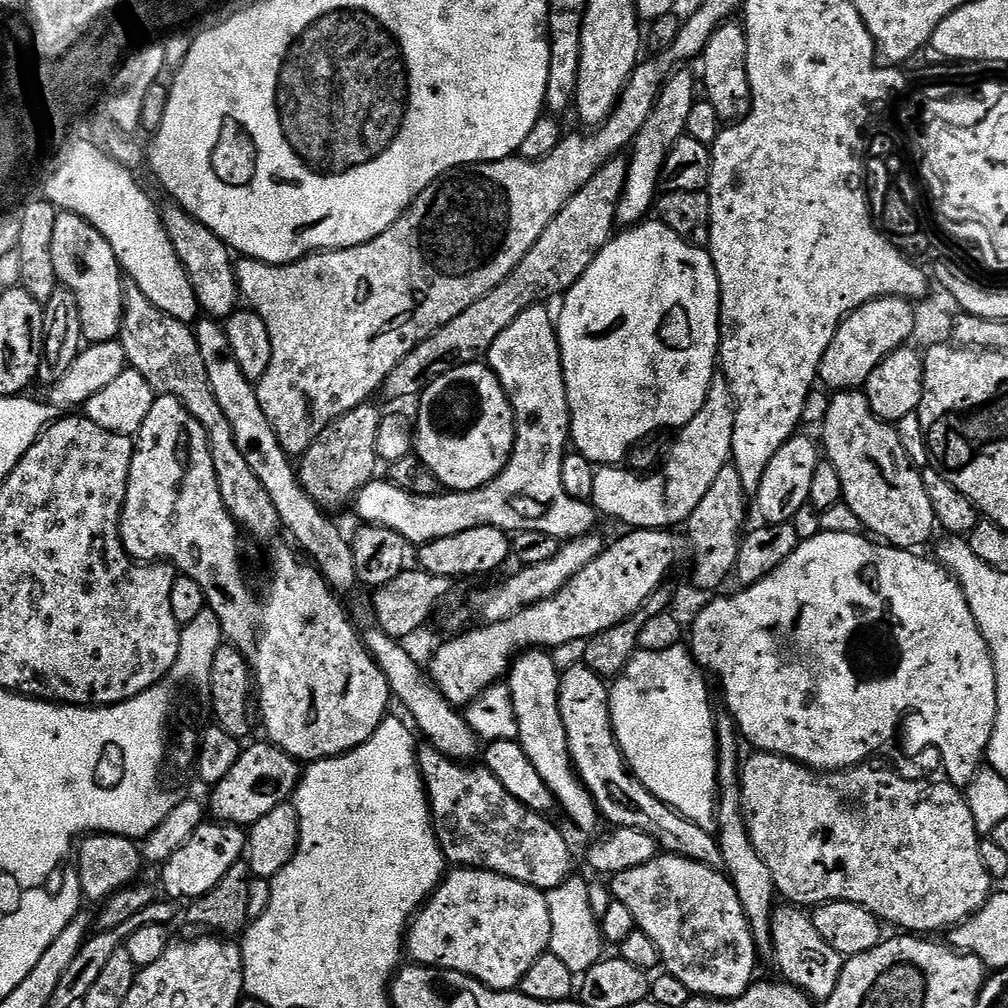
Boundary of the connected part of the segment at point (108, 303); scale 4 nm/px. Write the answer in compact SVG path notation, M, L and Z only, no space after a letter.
M57 211L54 222L54 238L50 242L50 255L54 257L54 274L63 287L74 294L78 306L78 318L82 318L82 334L88 344L101 344L117 339L124 321L124 281L118 258L94 230L86 218L73 212Z

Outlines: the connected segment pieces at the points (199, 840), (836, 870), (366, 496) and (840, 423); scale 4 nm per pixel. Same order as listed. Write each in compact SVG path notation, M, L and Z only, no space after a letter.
M205 822L194 830L194 834L170 858L165 860L159 869L160 880L164 883L164 892L169 901L191 902L204 896L222 878L226 878L226 870L234 866L246 852L246 832L239 824L225 824L223 822Z
M759 750L751 754L753 756L743 761L740 770L740 805L744 811L744 821L746 830L750 834L750 842L754 842L754 850L758 850L762 862L770 866L770 874L774 874L777 893L783 899L784 896L788 899L785 901L796 906L815 906L831 900L854 902L880 917L885 925L897 924L900 927L897 929L908 934L936 934L932 932L940 931L943 933L961 924L988 901L994 888L994 881L989 876L986 866L982 866L980 854L982 836L976 830L975 818L971 814L965 793L957 785L951 782L927 784L924 780L907 780L906 777L899 776L888 768L875 768L872 762L854 764L850 768L842 768L835 772L818 772L806 764L791 760L788 756L776 756L772 752Z
M537 306L518 314L518 318L514 318L514 322L510 322L510 326L498 334L486 357L488 367L498 378L512 413L516 415L516 441L508 464L486 486L469 492L444 490L434 496L419 496L398 487L387 478L374 478L357 494L354 501L354 509L363 523L386 526L402 534L402 538L412 546L434 542L438 538L450 538L450 534L462 534L462 530L474 530L474 526L494 526L509 534L537 531L559 542L576 540L595 529L592 527L598 521L597 509L589 501L570 498L570 494L566 494L566 486L562 486L562 462L570 444L572 419L566 398L560 339L556 337L553 313L548 313L546 309Z
M840 390L830 399L830 410L826 410L826 418L822 425L824 431L824 444L822 440L822 448L826 453L826 459L832 463L834 470L838 470L838 478L842 478L842 494L844 495L843 503L850 506L850 510L854 510L854 514L859 518L861 525L873 537L879 538L883 543L894 547L903 548L905 550L920 550L924 543L932 536L932 531L937 531L938 525L936 515L934 514L934 506L930 506L930 494L926 494L926 486L924 485L924 477L921 469L913 464L911 458L906 454L906 450L902 446L900 436L896 433L893 425L887 424L885 420L879 420L870 410L870 402L865 398L863 391L860 390Z

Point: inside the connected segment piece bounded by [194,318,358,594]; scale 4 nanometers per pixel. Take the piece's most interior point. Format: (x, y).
(324, 543)

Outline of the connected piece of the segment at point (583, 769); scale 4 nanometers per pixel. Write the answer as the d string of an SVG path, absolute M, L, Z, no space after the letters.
M586 665L570 666L560 677L560 709L566 726L566 738L570 742L570 758L581 782L590 790L596 808L609 825L633 828L650 834L667 855L690 858L711 868L723 869L722 850L715 835L690 818L679 816L666 806L641 780L632 775L628 761L624 759L616 731L612 729L612 715L608 705L609 685L605 677L594 674Z

